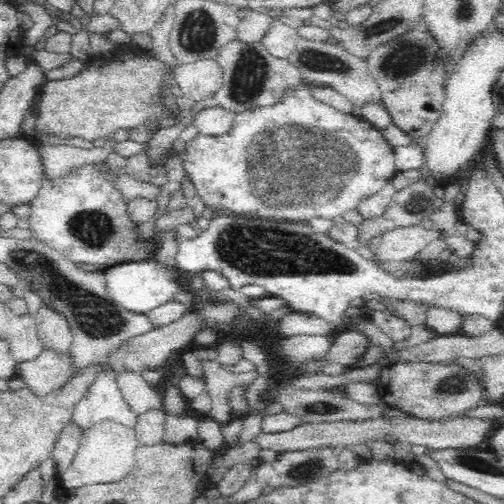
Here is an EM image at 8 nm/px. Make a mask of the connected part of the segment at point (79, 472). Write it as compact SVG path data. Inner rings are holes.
M100 417L94 426L84 429L78 450L72 462L62 472L58 482L71 492L79 486L92 484L92 482L122 480L132 470L135 450L139 444L134 427L124 426L119 420L113 418Z

